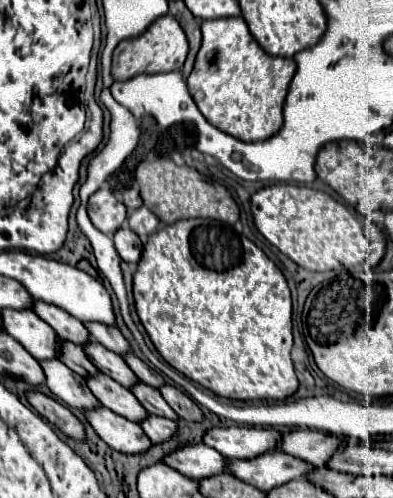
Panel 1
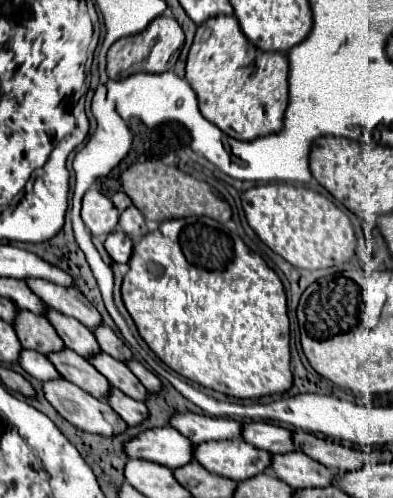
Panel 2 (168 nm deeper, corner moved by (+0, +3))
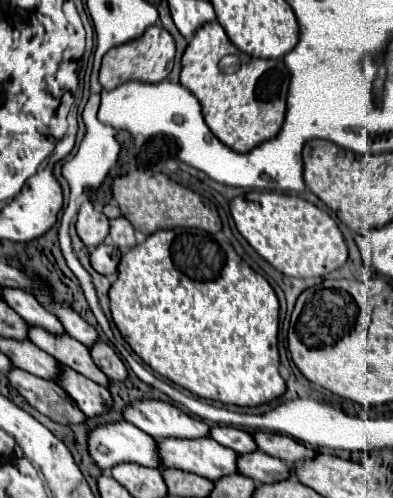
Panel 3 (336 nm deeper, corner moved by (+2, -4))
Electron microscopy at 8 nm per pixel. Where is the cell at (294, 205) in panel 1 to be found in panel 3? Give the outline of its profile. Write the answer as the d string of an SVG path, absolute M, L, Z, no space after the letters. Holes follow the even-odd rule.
M246 192L230 202L230 214L246 242L286 276L326 276L340 268L348 258L348 248L336 222L322 208L300 196L282 192Z

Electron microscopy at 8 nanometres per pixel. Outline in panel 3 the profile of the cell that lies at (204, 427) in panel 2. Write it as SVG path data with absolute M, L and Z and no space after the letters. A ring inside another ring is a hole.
M134 400L124 406L126 422L144 430L154 440L164 438L206 438L208 424L188 416L180 408L162 400Z

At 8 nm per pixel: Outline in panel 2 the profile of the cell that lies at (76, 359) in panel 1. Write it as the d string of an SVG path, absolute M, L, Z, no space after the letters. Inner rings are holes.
M20 311L20 321L14 325L16 335L24 349L34 349L38 353L60 353L64 351L64 341L56 333L52 325L48 325L46 317L36 317L34 313Z

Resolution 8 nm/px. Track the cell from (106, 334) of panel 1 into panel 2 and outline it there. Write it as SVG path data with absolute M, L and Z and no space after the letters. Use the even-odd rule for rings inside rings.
M26 281L34 293L42 297L52 309L78 319L88 329L96 329L102 325L102 315L98 309L76 289L60 289L58 285L48 285L48 281Z

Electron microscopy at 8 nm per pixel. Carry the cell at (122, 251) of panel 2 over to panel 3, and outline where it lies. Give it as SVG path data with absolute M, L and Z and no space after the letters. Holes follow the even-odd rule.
M102 242L100 246L96 246L90 254L90 264L92 268L102 274L102 276L112 276L116 274L116 268L118 268L118 262L120 262L120 252L118 248L114 248L112 244L108 242Z

